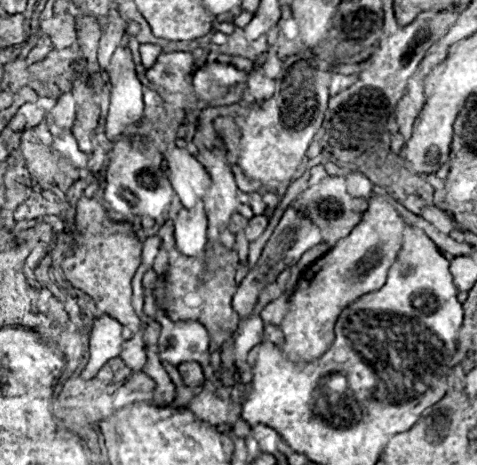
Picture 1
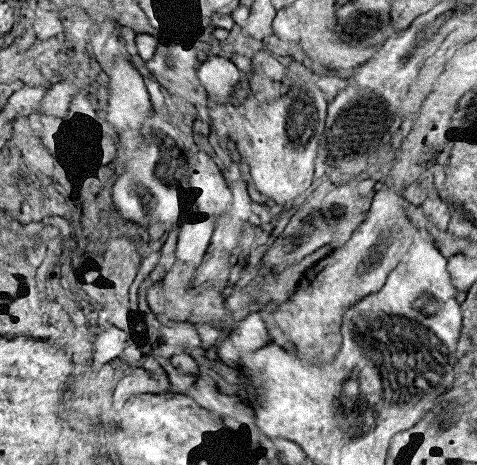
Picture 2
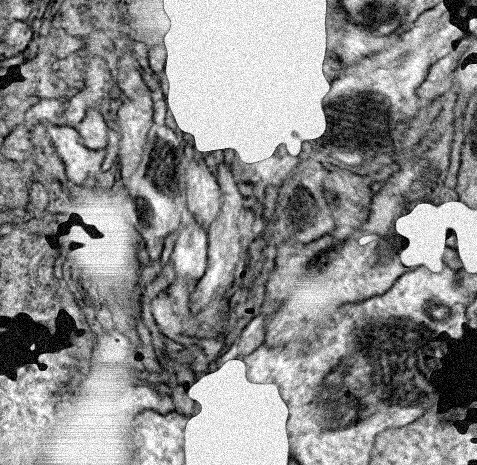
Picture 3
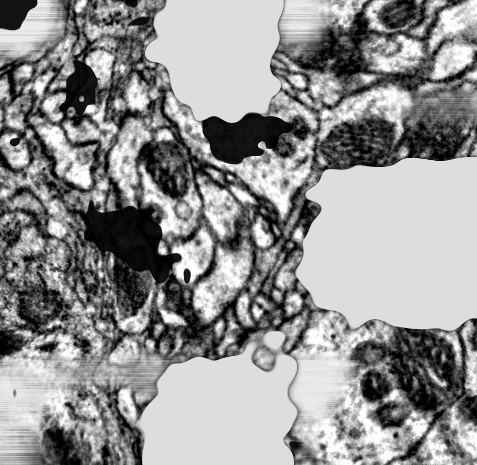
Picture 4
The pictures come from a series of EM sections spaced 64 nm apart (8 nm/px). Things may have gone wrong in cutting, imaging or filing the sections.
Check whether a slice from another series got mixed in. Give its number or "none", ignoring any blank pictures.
none

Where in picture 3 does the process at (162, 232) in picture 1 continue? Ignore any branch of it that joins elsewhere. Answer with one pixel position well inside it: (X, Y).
(168, 276)

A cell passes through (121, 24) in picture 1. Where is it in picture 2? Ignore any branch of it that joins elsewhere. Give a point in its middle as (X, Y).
(107, 44)

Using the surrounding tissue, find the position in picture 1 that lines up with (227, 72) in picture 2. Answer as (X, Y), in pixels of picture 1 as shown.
(225, 75)

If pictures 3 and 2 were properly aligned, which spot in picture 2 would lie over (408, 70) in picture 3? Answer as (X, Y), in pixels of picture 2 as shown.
(403, 72)

